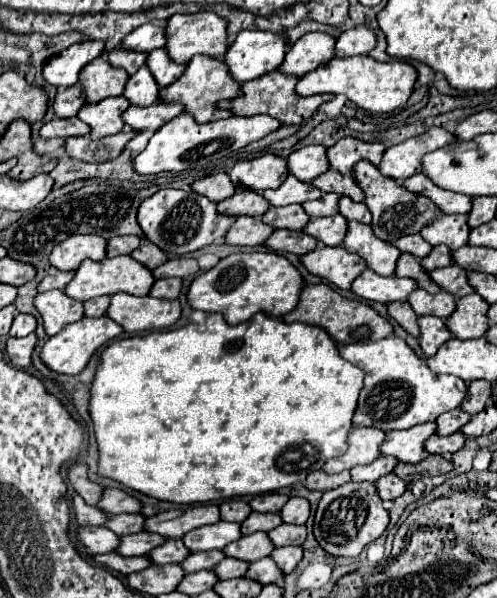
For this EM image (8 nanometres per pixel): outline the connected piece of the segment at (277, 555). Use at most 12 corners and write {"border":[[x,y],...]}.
{"border":[[279,547],[269,557],[283,575],[301,561],[301,547]]}

